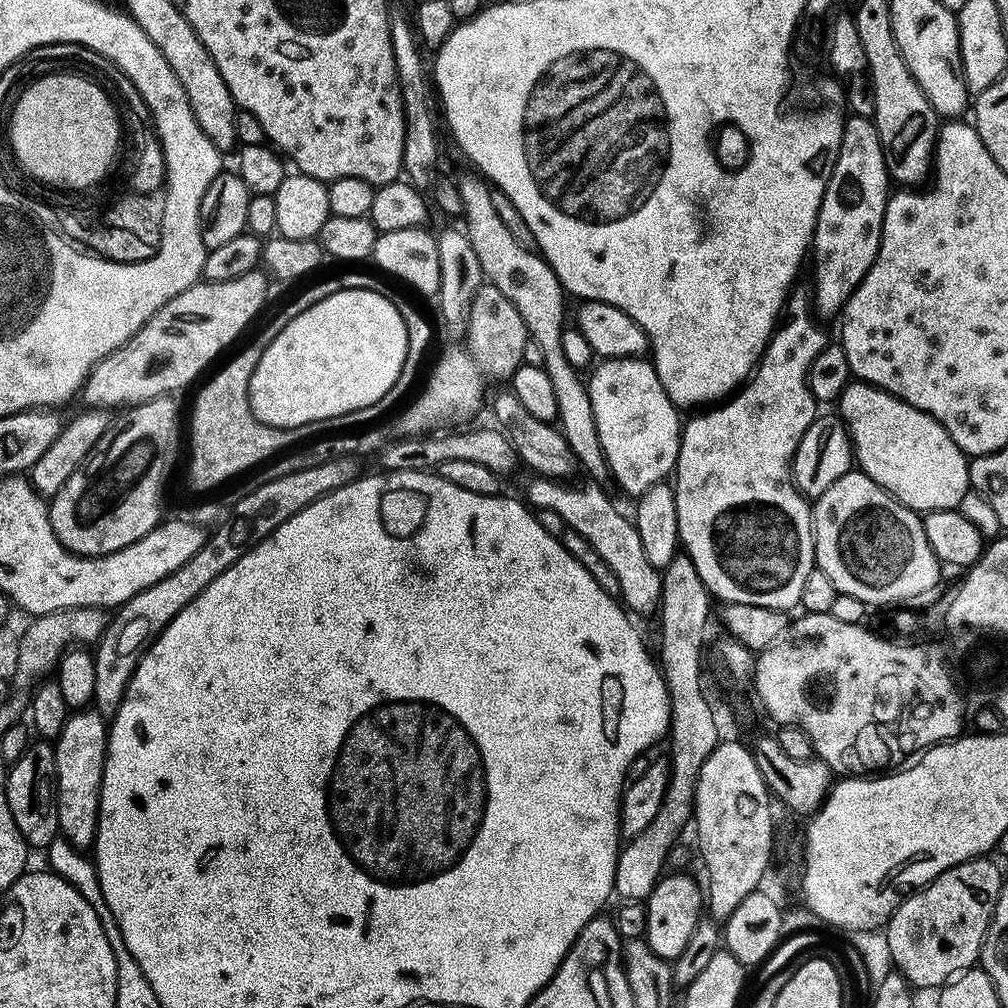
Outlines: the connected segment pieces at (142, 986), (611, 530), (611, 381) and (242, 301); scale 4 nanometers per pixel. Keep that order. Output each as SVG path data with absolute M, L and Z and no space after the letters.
M63 838L52 843L51 848L47 849L46 856L48 856L47 867L66 882L70 882L80 891L82 898L86 898L86 902L90 902L90 906L94 906L94 914L98 914L98 918L102 922L102 930L106 930L106 934L110 938L110 950L114 950L114 958L118 962L118 1005L158 1005L158 994L154 994L154 986L150 986L150 978L146 978L146 974L142 974L142 966L138 966L134 954L130 954L130 946L126 946L126 938L122 938L122 926L118 926L118 918L114 918L114 910L110 910L110 902L106 902L106 894L102 894L100 876L96 872L95 863L89 857L87 860L84 857L87 855L81 849Z
M612 508L608 512L608 525L593 530L592 544L601 562L612 571L627 611L637 617L655 617L660 611L660 601L664 599L664 577L661 569L650 566L650 558L646 558L646 549L642 546L635 523L629 517L627 520L618 509Z
M605 359L586 384L611 479L617 480L633 498L644 496L655 484L665 483L680 462L681 409L669 401L655 363L646 361Z
M257 270L228 282L193 283L156 312L150 323L130 343L97 364L82 389L82 397L87 402L85 405L106 410L112 410L114 406L126 408L156 400L160 396L178 394L176 392L186 389L197 379L198 382L205 375L204 370L237 339L238 342L245 335L244 330L248 326L250 328L265 311L270 292L267 279L269 277L263 271Z

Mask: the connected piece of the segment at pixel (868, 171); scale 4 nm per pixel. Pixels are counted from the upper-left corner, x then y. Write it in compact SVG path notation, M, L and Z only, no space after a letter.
M856 116L852 120L851 117L844 125L844 141L840 147L836 165L832 167L832 176L828 179L828 189L826 190L824 201L820 207L820 217L816 223L816 234L814 237L814 256L816 252L816 296L814 292L814 308L821 317L823 317L822 315L839 317L841 313L843 313L844 309L848 306L848 299L856 293L858 286L868 277L870 270L874 266L874 262L879 258L880 247L884 241L884 219L886 218L886 210L888 209L888 202L890 199L888 184L890 185L890 177L888 175L884 151L882 150L882 142L878 138L875 119L868 117L867 120L864 116Z

